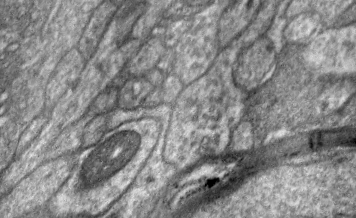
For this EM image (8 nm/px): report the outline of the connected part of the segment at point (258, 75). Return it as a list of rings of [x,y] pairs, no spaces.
[[[265,35],[246,48],[238,59],[235,81],[247,93],[260,88],[277,67],[277,58],[272,42]]]

